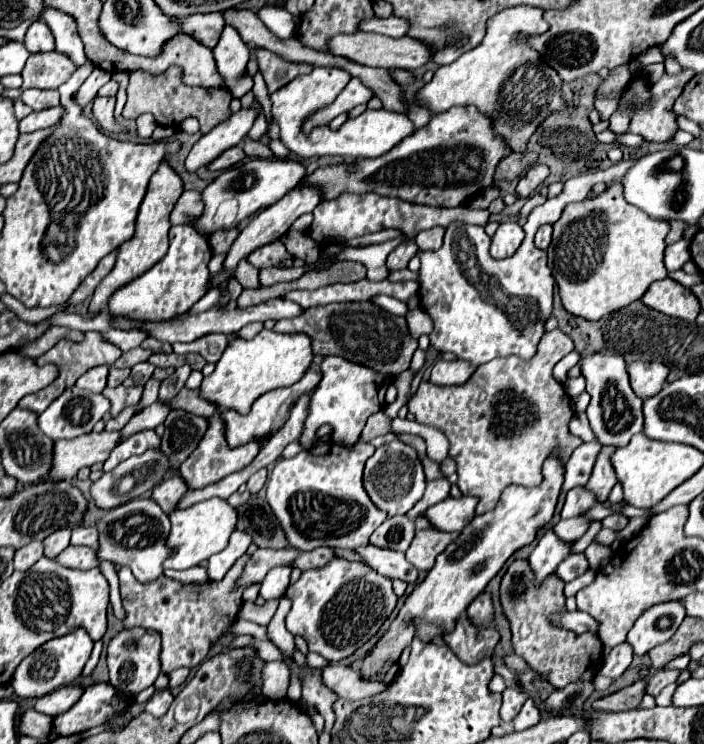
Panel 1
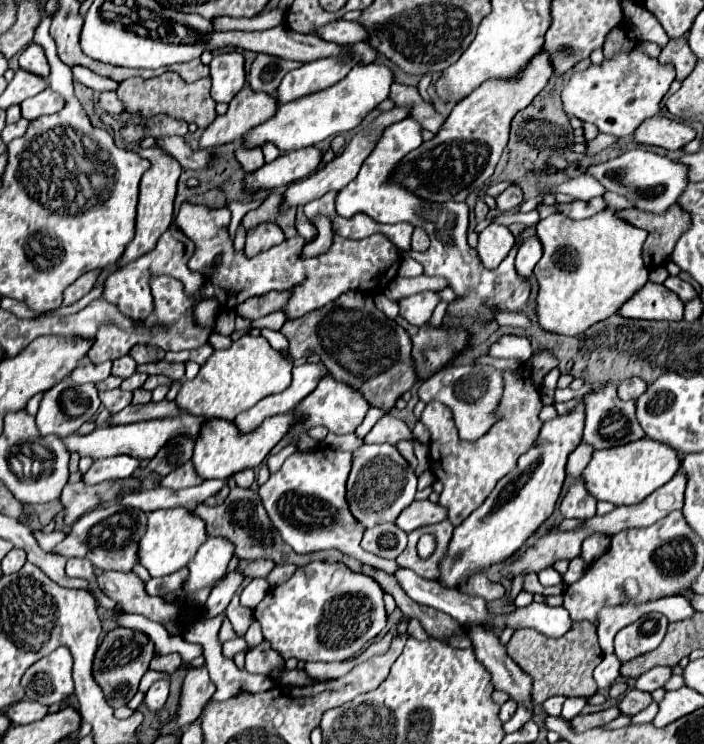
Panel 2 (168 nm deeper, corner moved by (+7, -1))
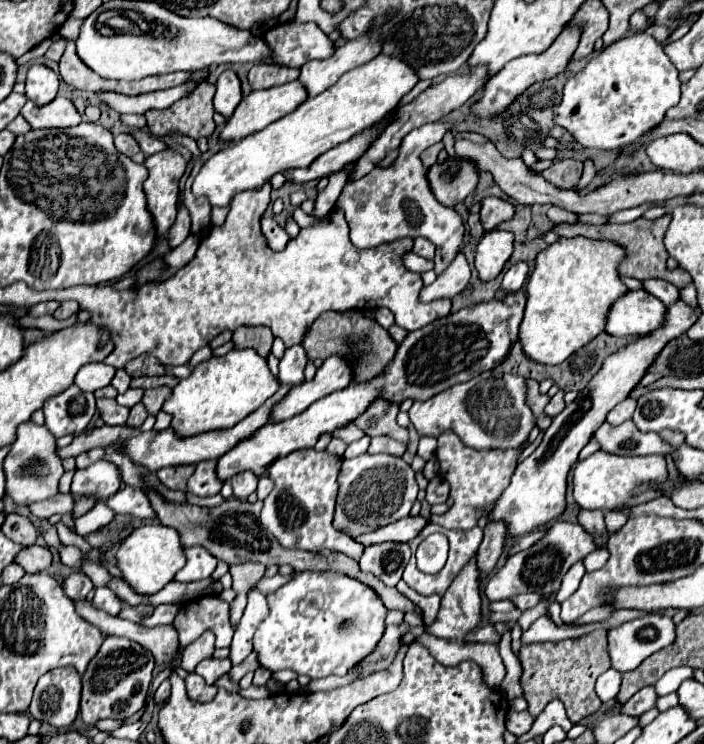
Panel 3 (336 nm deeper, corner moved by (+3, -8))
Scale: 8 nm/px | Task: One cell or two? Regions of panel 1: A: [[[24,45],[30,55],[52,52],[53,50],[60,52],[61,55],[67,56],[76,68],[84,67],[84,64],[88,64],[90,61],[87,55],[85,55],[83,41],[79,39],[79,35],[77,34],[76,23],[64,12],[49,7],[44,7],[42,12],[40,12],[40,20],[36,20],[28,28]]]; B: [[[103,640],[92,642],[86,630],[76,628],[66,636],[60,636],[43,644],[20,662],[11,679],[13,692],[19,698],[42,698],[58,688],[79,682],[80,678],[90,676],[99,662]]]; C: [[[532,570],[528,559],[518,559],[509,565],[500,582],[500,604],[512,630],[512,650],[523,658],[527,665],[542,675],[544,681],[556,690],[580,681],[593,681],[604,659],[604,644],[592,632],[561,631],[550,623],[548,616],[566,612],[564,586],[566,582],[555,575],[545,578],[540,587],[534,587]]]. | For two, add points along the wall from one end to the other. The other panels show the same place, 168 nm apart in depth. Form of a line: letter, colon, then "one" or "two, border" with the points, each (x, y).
A: two, border (40, 20), (49, 28), (54, 39), (55, 49)
B: two, border (94, 643), (89, 657), (81, 670), (81, 677)
C: one

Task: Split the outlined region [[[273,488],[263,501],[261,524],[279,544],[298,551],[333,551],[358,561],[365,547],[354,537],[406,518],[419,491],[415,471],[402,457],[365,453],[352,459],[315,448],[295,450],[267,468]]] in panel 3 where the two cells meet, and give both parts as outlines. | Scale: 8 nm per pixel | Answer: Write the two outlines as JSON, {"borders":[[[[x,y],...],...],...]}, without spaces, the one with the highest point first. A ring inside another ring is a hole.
{"borders":[[[[312,447],[295,450],[267,468],[266,475],[272,480],[273,488],[263,501],[260,520],[282,547],[298,551],[341,552],[356,561],[361,558],[365,547],[333,526],[337,479],[342,462],[343,457]]],[[[365,453],[343,459],[337,481],[333,526],[352,539],[406,518],[419,491],[415,471],[410,465],[402,457],[385,453]]]]}

